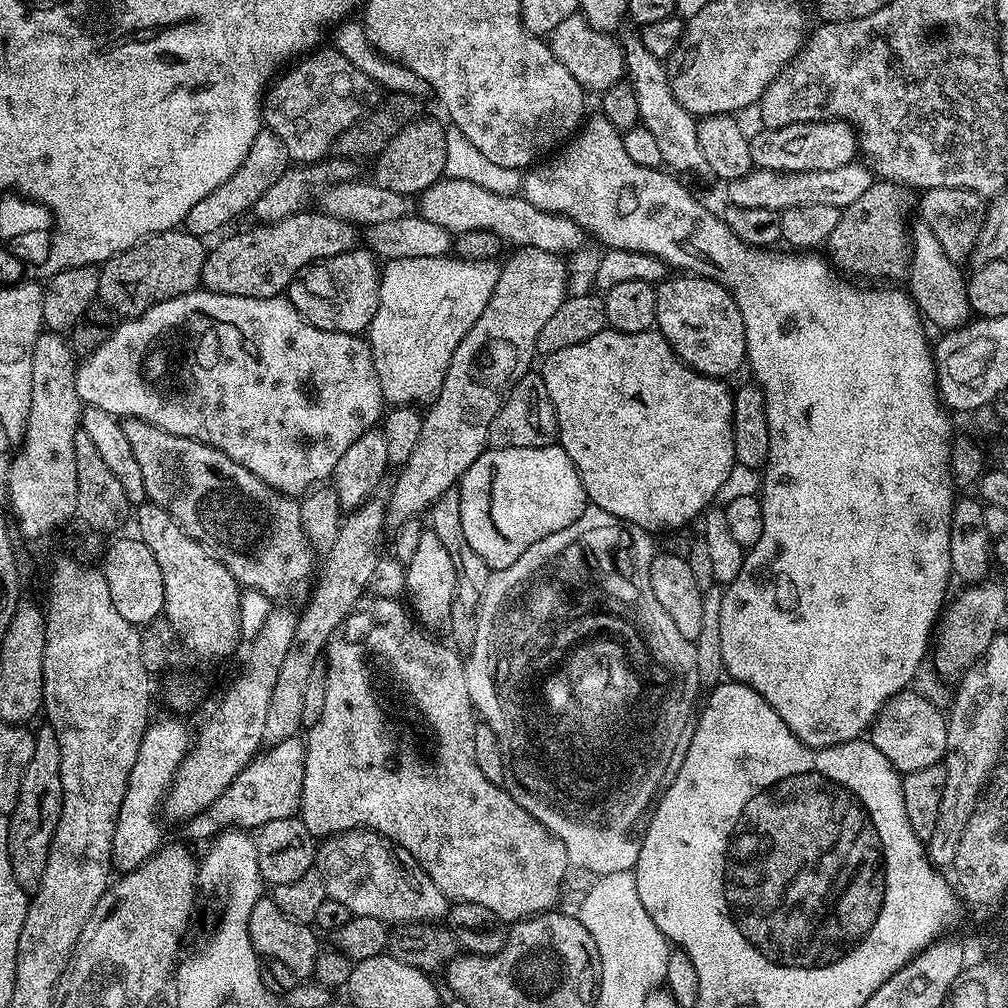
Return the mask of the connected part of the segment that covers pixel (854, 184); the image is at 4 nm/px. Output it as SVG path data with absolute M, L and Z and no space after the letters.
M853 162L837 168L827 167L814 172L771 172L765 168L753 170L742 178L727 181L728 204L744 206L749 210L774 210L782 213L788 208L834 206L846 209L850 202L862 198L874 182L874 176L863 163Z

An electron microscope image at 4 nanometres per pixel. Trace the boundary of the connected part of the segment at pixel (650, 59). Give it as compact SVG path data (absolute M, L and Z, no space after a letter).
M635 31L622 36L622 47L626 76L638 98L640 124L646 130L650 130L650 134L654 134L658 147L662 149L664 164L676 174L681 174L680 172L707 173L708 163L706 158L702 158L702 146L698 146L697 117L687 112L682 102L676 97L672 89L669 69L664 69L665 61L654 58L654 54L646 50L646 46Z

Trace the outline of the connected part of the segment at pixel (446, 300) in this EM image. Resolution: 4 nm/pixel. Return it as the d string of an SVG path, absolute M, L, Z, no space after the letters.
M449 254L439 256L438 258L398 258L397 260L387 261L387 263L383 265L380 274L378 310L366 330L366 339L372 351L374 370L378 374L378 382L382 386L382 394L389 405L420 406L425 402L431 401L436 393L440 391L442 382L446 378L446 370L450 366L450 358L454 358L454 350L458 350L458 342L462 342L462 338L466 338L466 334L470 334L470 326L474 326L474 322L478 322L478 318L482 318L482 310L486 310L486 306L494 294L494 288L498 286L502 268L499 263L497 265L496 263L497 261L495 259L466 260Z

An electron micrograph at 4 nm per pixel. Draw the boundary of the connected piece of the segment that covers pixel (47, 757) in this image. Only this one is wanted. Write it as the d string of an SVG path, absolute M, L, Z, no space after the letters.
M47 722L34 732L34 755L26 766L20 783L18 806L8 816L10 838L10 866L14 866L14 879L26 893L37 892L42 886L42 874L46 874L46 858L50 858L50 846L54 842L54 830L58 818L62 818L62 746L58 746L58 734Z

